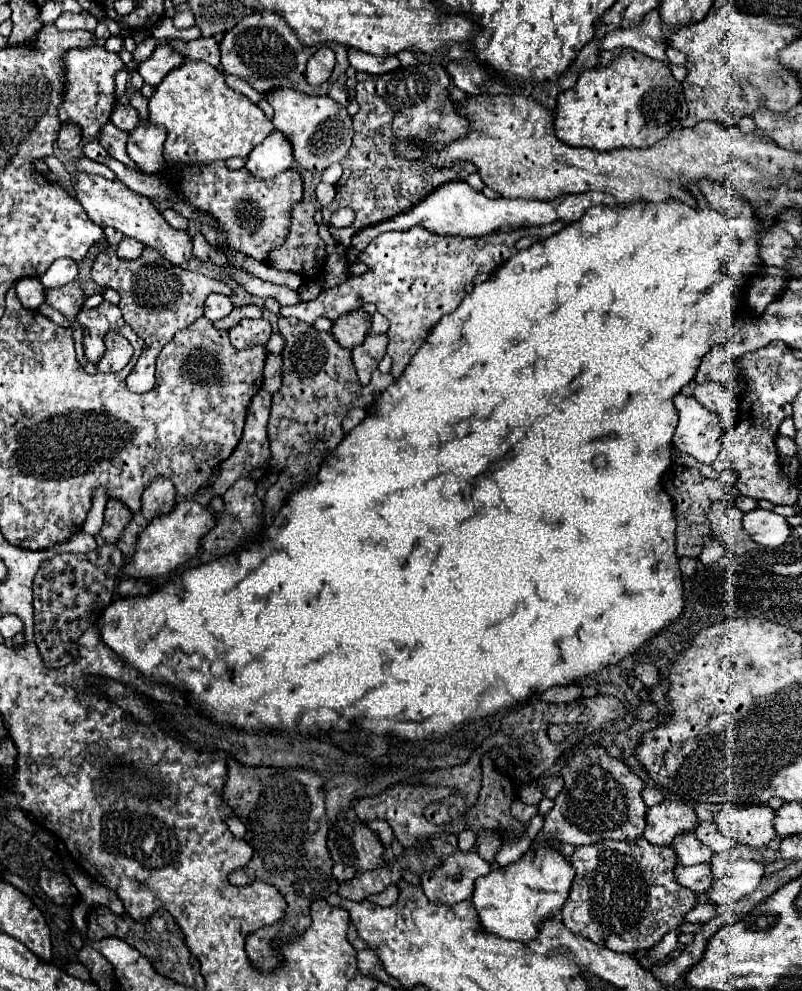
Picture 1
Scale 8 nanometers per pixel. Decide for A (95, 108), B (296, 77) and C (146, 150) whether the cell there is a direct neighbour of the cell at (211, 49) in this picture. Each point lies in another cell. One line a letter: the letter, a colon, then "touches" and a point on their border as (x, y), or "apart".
A: apart
B: touches (219, 55)
C: apart

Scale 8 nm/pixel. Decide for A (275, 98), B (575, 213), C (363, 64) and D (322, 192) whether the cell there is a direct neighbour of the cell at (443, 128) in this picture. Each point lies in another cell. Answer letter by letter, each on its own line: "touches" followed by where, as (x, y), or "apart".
A: touches (351, 139)
B: touches (406, 210)
C: touches (377, 73)
D: touches (334, 197)

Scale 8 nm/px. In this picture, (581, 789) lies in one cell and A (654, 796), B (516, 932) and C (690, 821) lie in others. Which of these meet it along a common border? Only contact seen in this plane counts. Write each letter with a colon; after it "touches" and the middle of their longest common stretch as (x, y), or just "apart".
A: touches (642, 797)
B: touches (545, 844)
C: touches (645, 821)

